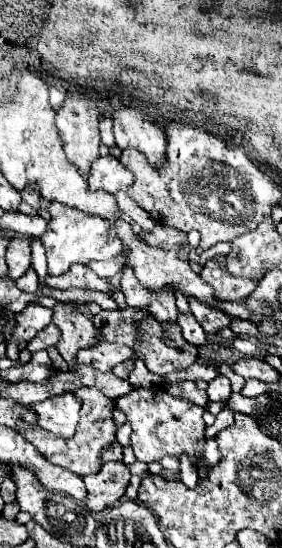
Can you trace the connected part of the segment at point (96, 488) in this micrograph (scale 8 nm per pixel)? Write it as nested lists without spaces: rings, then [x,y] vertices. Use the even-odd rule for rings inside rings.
[[[105,463],[99,473],[83,477],[87,487],[87,507],[91,511],[103,511],[125,495],[125,487],[131,473],[123,463]]]

